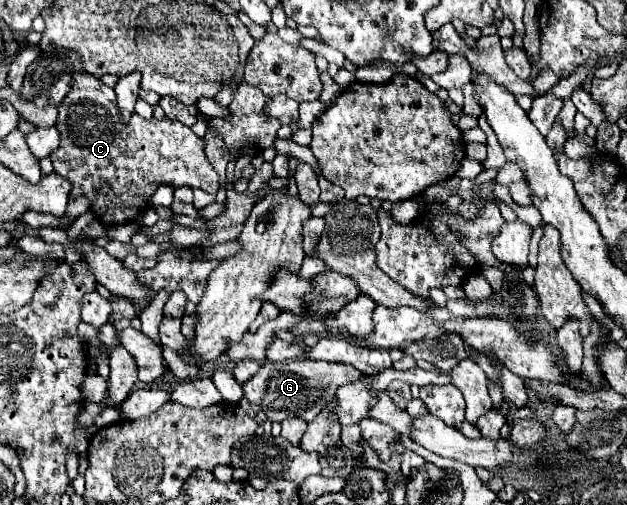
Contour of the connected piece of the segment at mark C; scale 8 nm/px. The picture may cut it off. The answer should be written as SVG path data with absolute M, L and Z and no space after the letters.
M76 71L72 75L72 87L58 107L56 129L62 133L62 143L60 149L50 157L54 171L72 181L72 199L76 199L78 195L88 197L92 211L106 227L116 227L120 223L138 219L150 207L150 199L162 183L168 183L172 187L200 187L206 193L216 193L220 189L218 173L204 155L204 143L198 135L194 135L190 127L172 119L146 121L136 113L132 115L130 123L120 123L114 89L106 87L98 77L88 75L86 71Z

